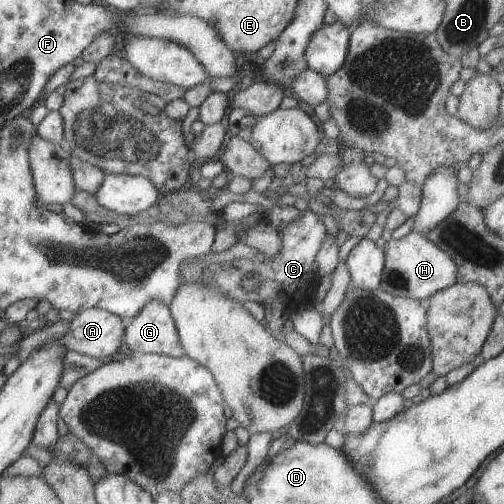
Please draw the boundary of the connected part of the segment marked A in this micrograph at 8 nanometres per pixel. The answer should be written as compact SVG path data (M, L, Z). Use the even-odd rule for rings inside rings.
M89 307L74 315L72 320L68 322L67 332L58 342L65 349L65 352L77 351L105 362L116 357L122 344L124 325L125 320L120 316L100 308Z

